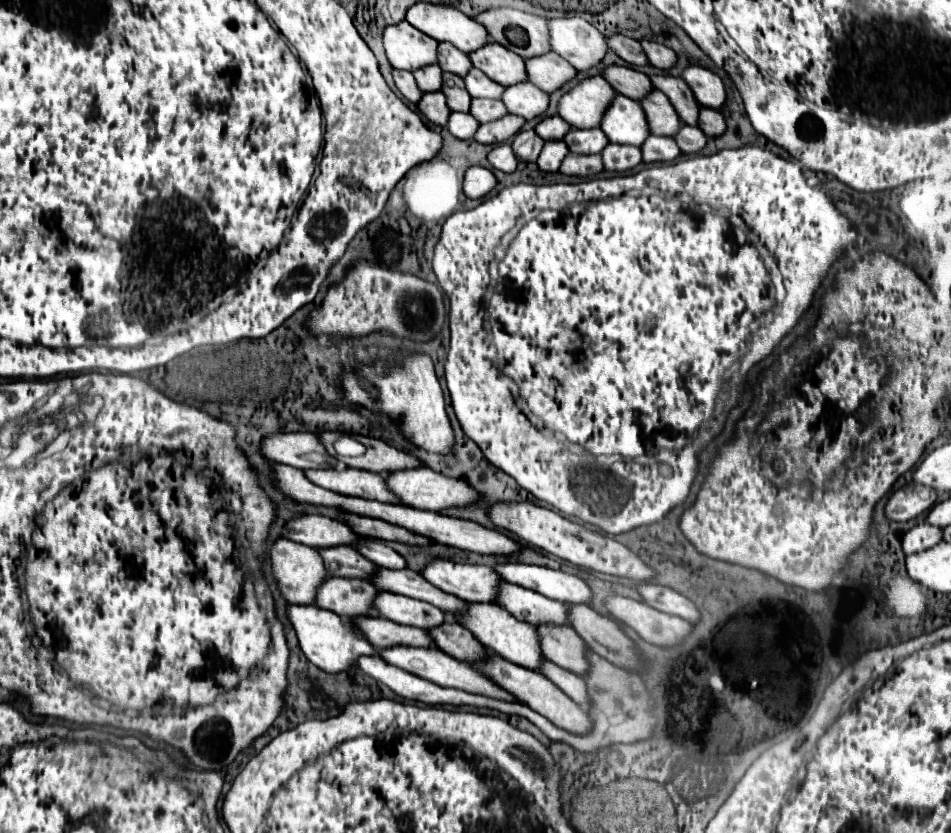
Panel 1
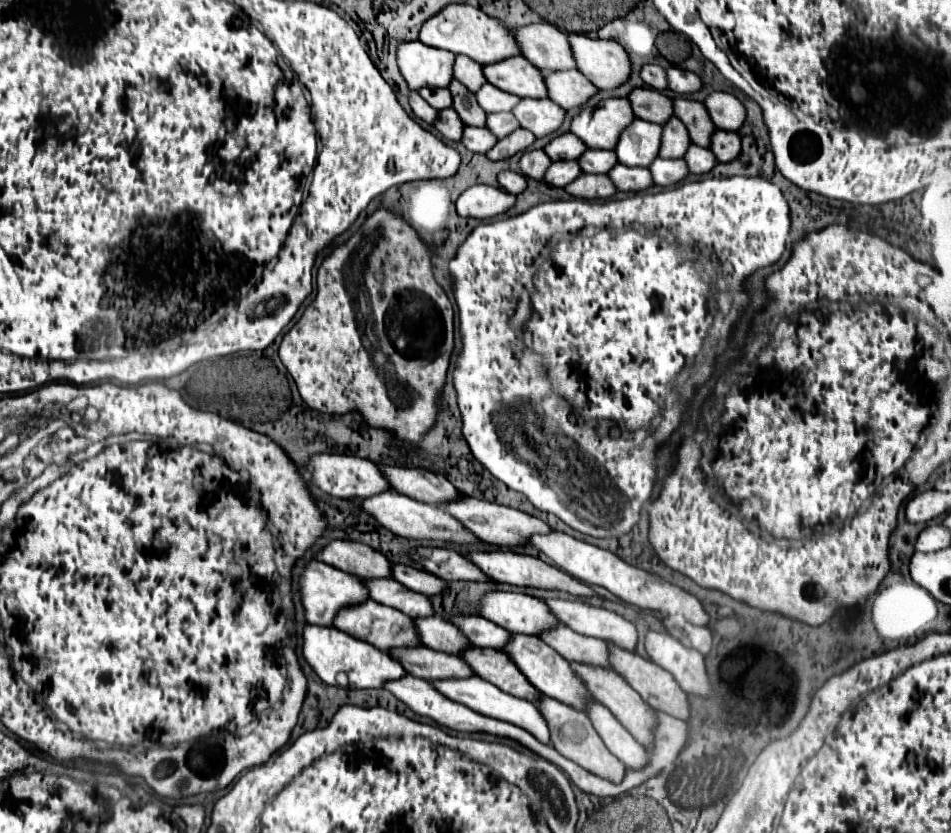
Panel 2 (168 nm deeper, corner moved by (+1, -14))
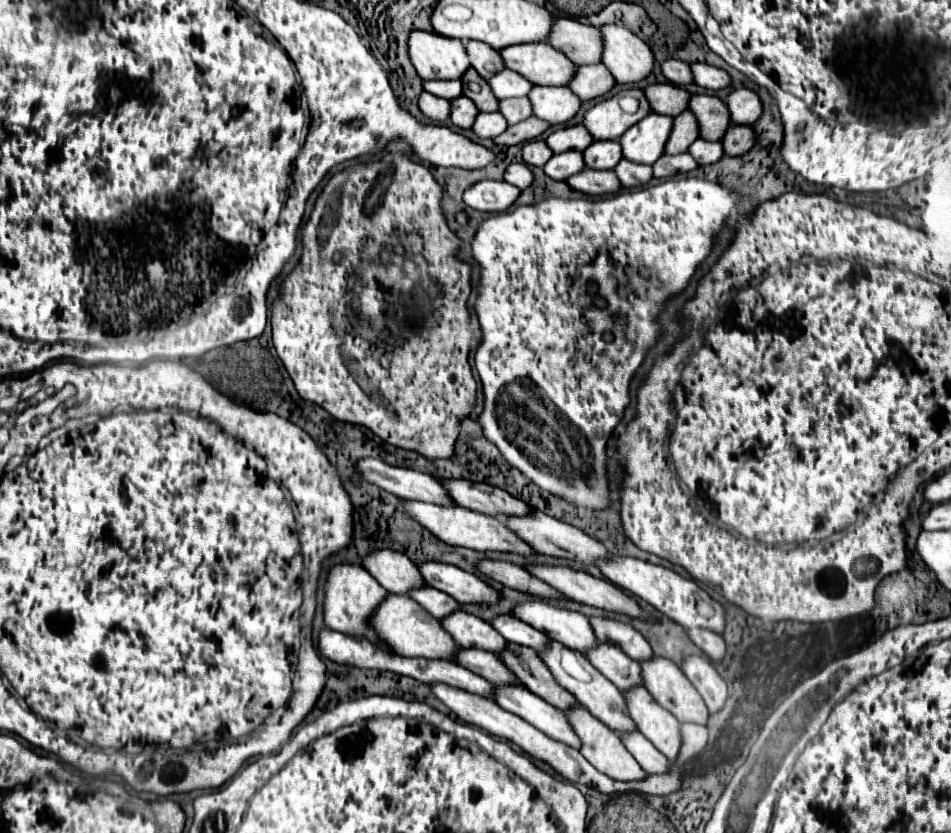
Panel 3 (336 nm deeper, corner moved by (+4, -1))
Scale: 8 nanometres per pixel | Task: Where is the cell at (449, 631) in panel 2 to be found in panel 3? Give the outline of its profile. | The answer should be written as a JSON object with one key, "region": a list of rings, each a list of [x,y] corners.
{"region":[[[454,611],[448,617],[442,617],[440,625],[456,643],[460,643],[460,647],[476,647],[492,653],[500,653],[500,649],[506,647],[506,639],[500,637],[496,629],[466,611]]]}

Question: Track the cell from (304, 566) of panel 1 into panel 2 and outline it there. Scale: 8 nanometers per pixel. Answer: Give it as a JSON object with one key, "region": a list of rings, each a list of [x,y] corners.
{"region":[[[313,560],[303,572],[301,594],[303,594],[305,618],[309,624],[315,624],[315,626],[333,626],[333,620],[341,608],[357,606],[357,604],[369,600],[369,590],[361,578],[341,572],[339,568],[333,568],[329,564],[323,564],[317,560]]]}

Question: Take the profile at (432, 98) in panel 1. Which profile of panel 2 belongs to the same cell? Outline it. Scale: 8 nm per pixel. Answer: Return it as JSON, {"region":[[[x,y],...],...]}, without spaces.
{"region":[[[447,108],[447,110],[441,110],[439,112],[439,118],[435,122],[435,128],[447,138],[447,140],[455,140],[459,142],[461,136],[463,136],[463,120],[459,118],[459,114],[453,110],[453,108]]]}

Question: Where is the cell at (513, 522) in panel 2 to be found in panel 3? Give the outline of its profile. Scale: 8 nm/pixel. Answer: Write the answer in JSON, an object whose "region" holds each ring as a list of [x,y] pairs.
{"region":[[[530,509],[526,515],[510,515],[506,517],[506,527],[516,533],[522,541],[526,541],[536,553],[552,555],[552,557],[566,557],[566,559],[578,559],[582,563],[594,563],[600,557],[608,557],[606,547],[596,541],[594,537],[586,535],[582,529],[576,529],[560,519],[554,519],[540,509]]]}

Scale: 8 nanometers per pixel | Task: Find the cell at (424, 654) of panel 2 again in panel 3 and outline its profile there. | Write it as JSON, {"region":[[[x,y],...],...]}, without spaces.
{"region":[[[458,649],[454,655],[454,661],[494,685],[518,683],[516,677],[500,663],[496,653],[490,653],[484,649]]]}

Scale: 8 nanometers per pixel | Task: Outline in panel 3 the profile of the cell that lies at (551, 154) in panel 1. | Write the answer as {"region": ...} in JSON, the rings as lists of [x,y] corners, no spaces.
{"region":[[[566,151],[566,153],[558,153],[554,155],[546,165],[544,165],[544,173],[556,181],[564,181],[570,175],[578,173],[584,169],[584,159],[580,151]]]}

